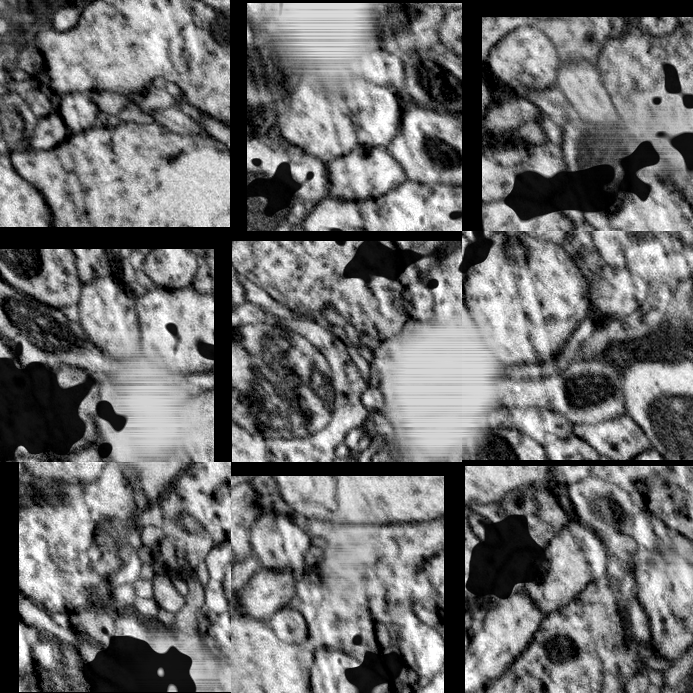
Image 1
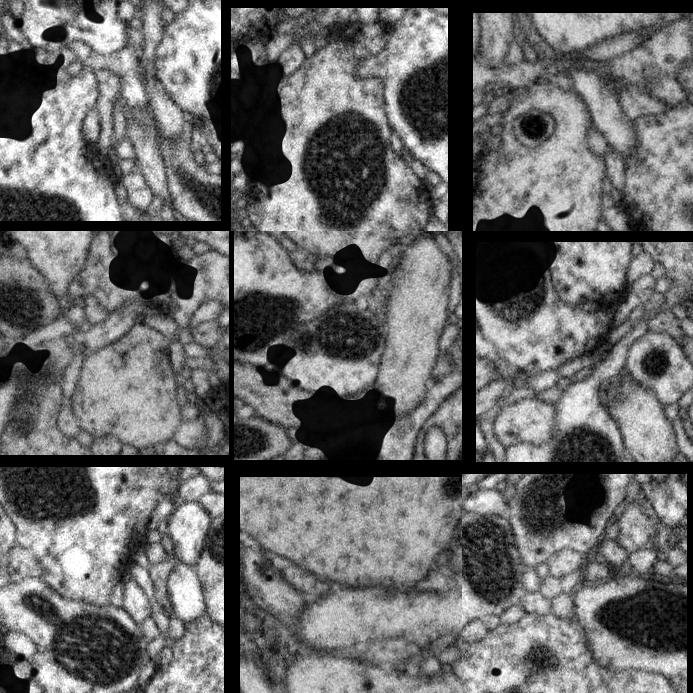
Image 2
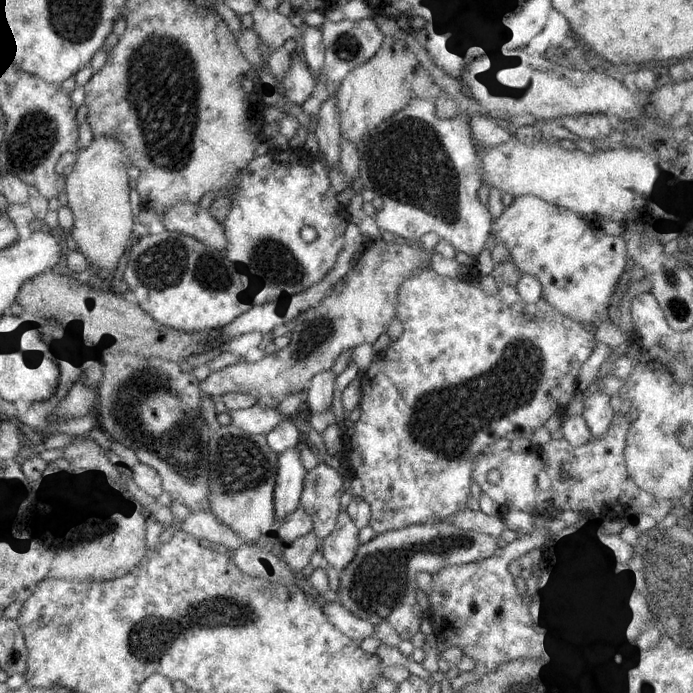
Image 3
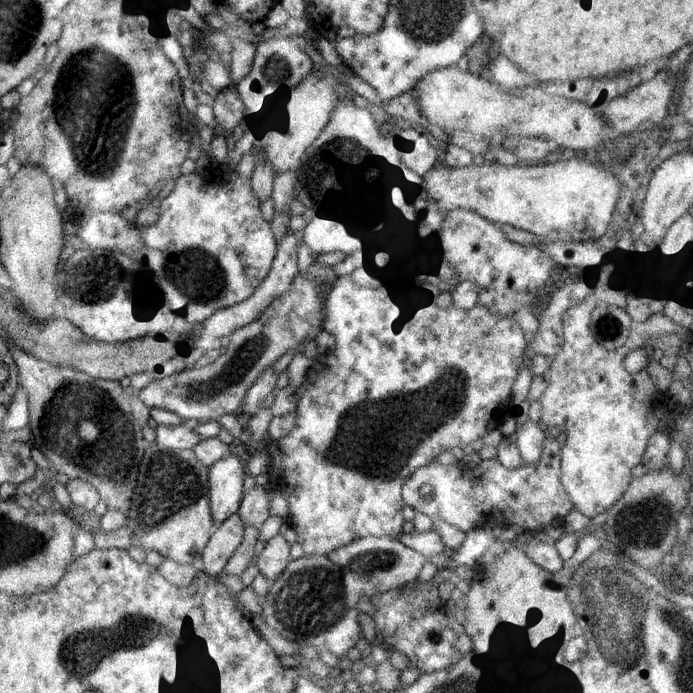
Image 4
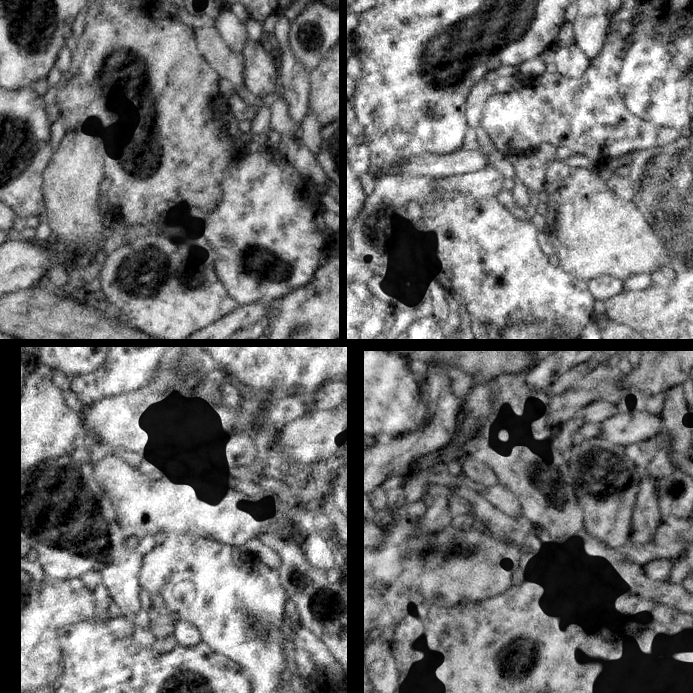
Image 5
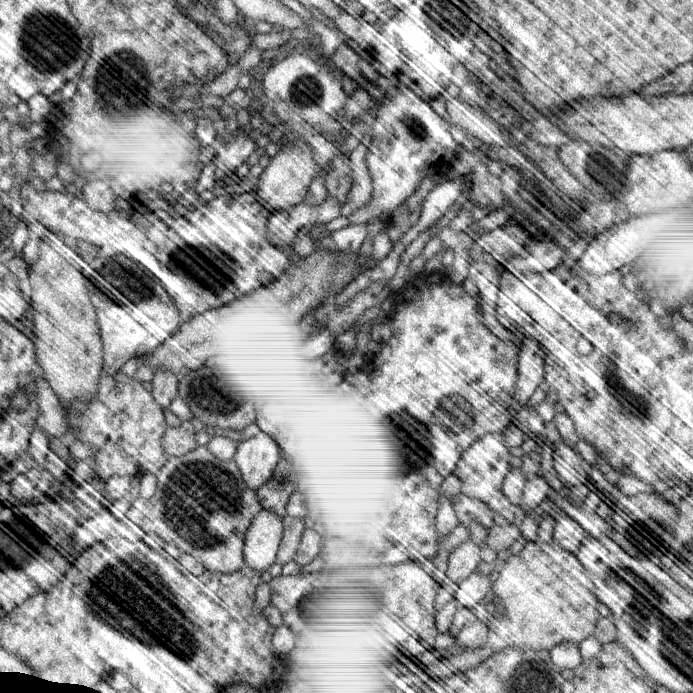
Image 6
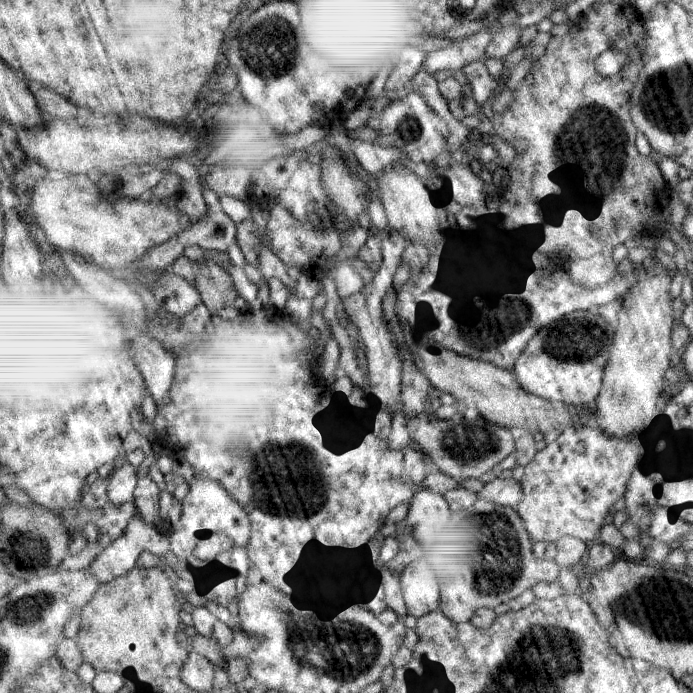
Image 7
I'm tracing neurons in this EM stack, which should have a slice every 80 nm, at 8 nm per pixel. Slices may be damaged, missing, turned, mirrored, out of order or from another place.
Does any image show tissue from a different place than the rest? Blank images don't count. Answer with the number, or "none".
1

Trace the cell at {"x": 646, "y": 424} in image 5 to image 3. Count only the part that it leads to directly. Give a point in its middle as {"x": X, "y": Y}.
{"x": 259, "y": 421}

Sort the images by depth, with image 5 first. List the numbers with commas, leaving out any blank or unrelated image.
5, 3, 4, 2, 7, 6

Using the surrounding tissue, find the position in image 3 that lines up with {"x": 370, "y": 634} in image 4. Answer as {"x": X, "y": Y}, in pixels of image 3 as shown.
{"x": 439, "y": 618}

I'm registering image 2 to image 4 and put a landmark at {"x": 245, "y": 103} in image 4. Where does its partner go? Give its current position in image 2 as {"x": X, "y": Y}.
{"x": 686, "y": 391}

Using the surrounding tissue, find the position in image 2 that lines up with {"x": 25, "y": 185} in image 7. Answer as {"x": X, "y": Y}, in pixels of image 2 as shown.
{"x": 265, "y": 662}

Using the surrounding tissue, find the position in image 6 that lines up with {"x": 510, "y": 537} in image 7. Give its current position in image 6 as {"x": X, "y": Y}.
{"x": 174, "y": 483}

